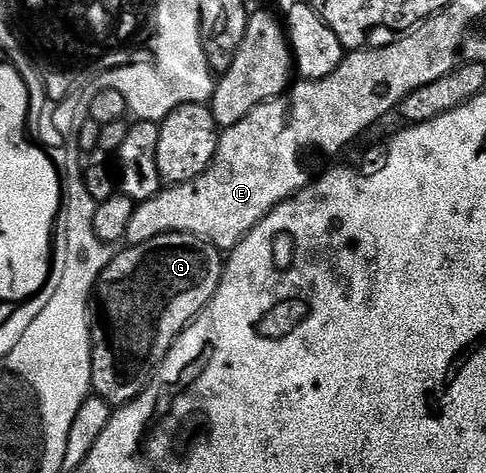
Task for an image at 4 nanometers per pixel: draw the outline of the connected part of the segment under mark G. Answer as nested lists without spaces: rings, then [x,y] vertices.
[[[162,233],[156,239],[148,239],[148,243],[130,245],[123,253],[115,252],[111,256],[106,270],[102,272],[102,280],[94,284],[92,298],[92,312],[90,315],[90,350],[92,351],[92,389],[97,396],[103,397],[111,407],[127,405],[129,401],[137,397],[150,385],[154,373],[168,355],[168,351],[174,345],[176,338],[192,324],[201,313],[206,310],[206,304],[214,298],[216,291],[222,282],[222,270],[224,257],[215,245],[210,245],[204,239],[193,237],[191,233]]]

